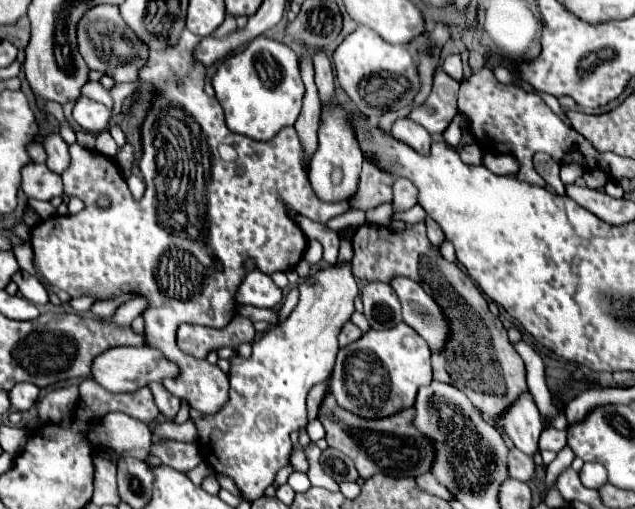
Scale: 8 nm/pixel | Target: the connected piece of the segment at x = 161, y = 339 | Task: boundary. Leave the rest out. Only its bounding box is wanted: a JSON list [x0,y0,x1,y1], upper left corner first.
[31,29,351,413]

